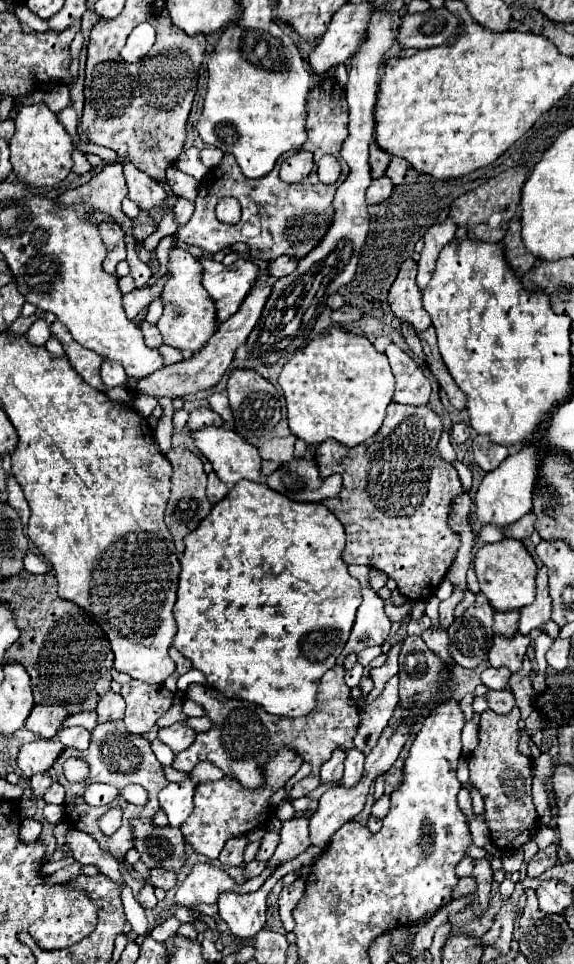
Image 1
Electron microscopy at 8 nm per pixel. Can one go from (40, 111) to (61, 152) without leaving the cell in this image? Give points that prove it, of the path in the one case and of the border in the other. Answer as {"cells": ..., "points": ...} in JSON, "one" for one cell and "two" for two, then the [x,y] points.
{"cells":"one","points":[[63,146]]}

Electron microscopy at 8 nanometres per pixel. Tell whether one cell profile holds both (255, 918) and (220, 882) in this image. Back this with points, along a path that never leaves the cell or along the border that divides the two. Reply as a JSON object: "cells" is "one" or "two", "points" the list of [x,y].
{"cells":"two","points":[[217,905],[218,899],[220,898],[220,895],[222,893],[234,892],[237,894],[250,894],[251,892],[256,892],[272,875]]}

